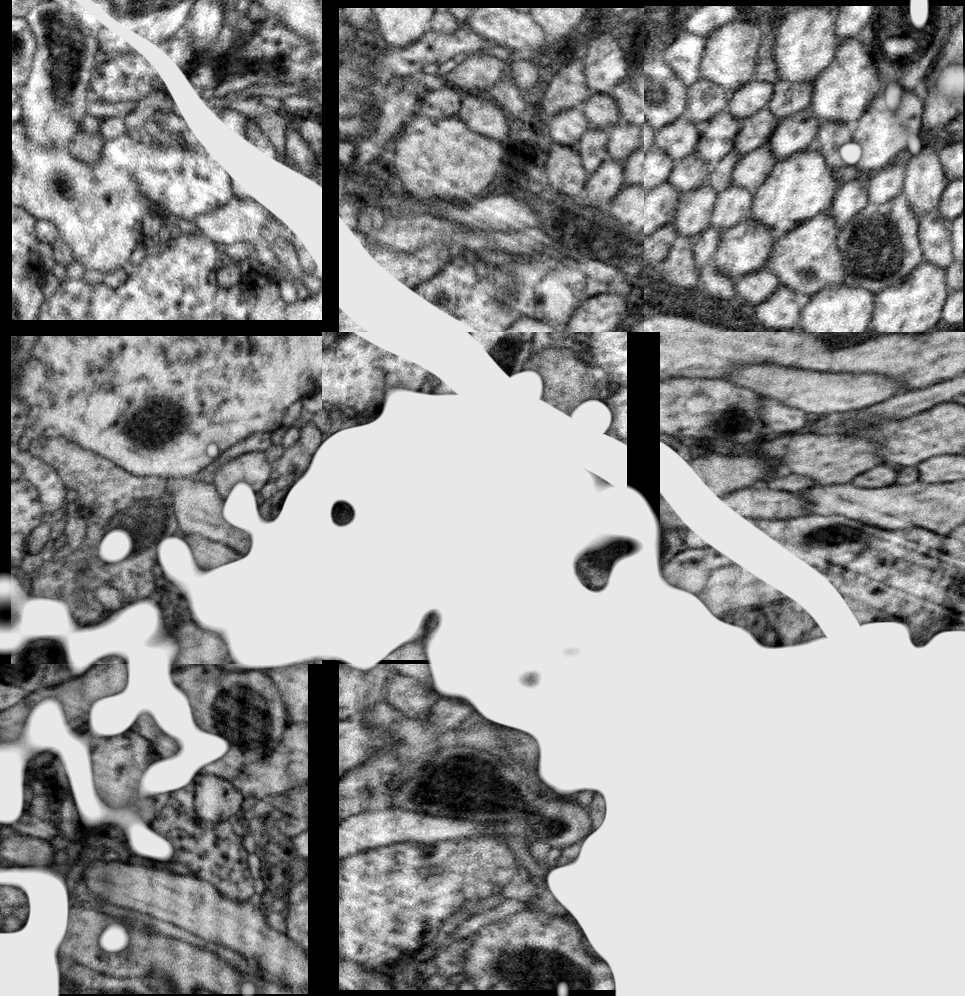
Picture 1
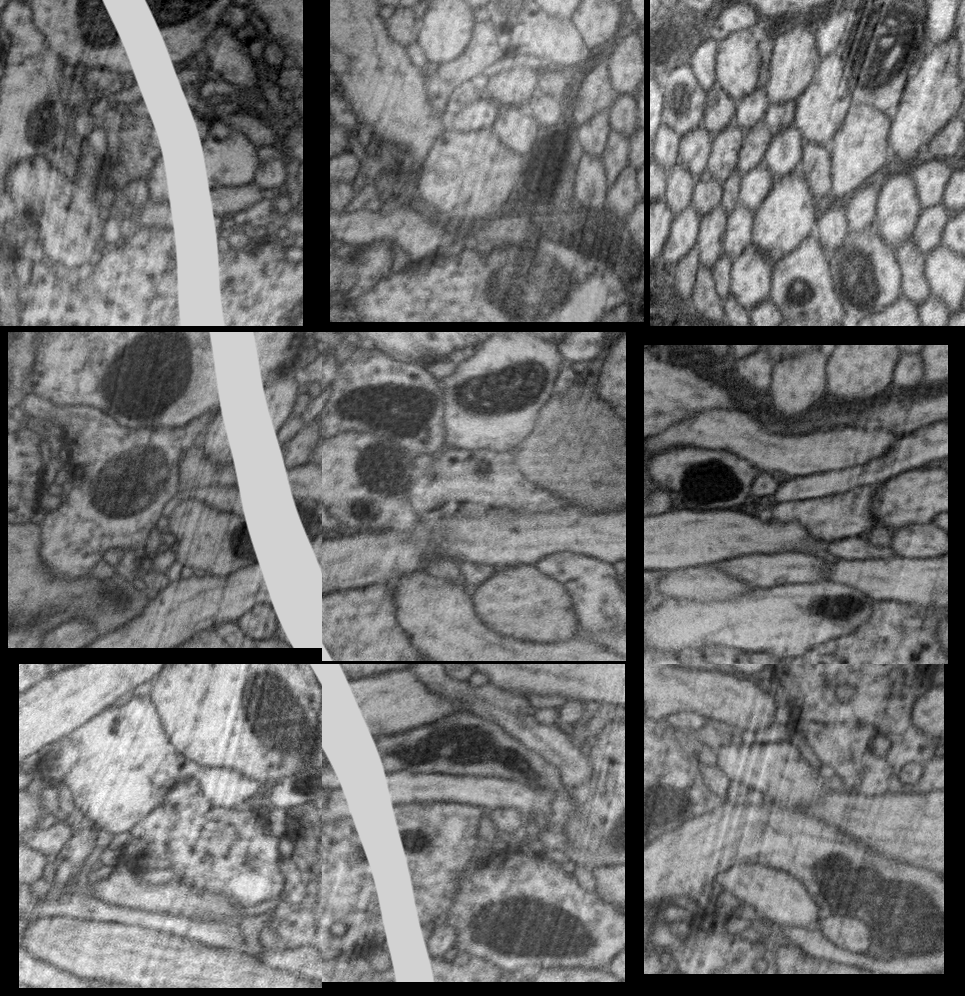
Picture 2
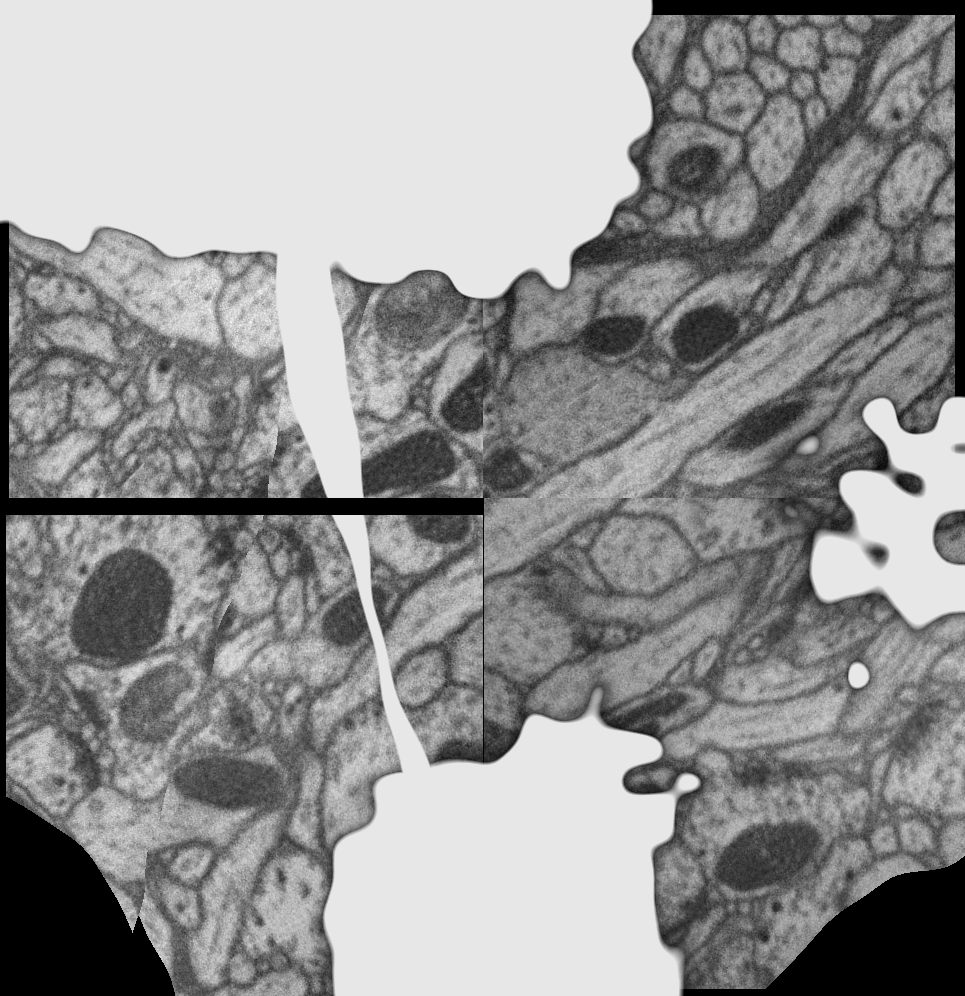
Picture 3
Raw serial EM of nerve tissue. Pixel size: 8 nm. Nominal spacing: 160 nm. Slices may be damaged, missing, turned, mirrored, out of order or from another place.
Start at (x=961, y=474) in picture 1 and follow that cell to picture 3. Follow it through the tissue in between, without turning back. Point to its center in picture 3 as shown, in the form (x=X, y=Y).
(x=945, y=244)

